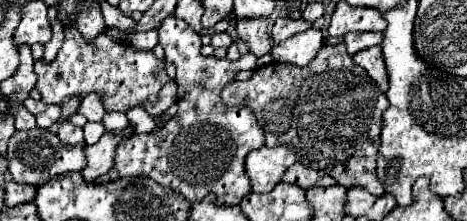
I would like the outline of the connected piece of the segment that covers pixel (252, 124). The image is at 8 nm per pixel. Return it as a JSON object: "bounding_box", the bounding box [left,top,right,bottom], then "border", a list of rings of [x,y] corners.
{"bounding_box":[115,16,265,204],"border":[[[167,16],[157,32],[165,60],[177,66],[179,110],[157,134],[133,134],[125,140],[117,148],[115,168],[121,176],[151,176],[155,182],[183,194],[189,202],[201,202],[207,194],[215,194],[217,204],[241,204],[251,192],[245,158],[251,150],[265,146],[265,136],[249,108],[225,106],[219,94],[239,70],[255,70],[257,56],[247,52],[237,62],[203,56],[199,52],[201,36],[185,20],[177,20],[175,16]]]}

